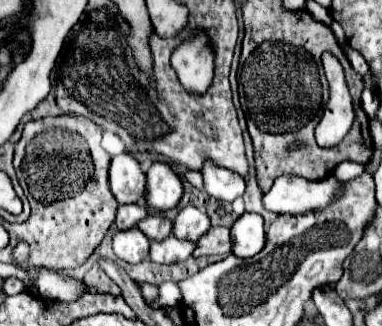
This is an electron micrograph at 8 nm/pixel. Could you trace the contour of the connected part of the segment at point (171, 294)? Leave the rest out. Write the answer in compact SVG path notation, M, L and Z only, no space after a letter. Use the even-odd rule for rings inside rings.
M173 281L159 283L159 297L157 297L157 301L151 303L151 307L161 309L165 305L177 305L179 303L181 303L181 293L179 293L177 283L173 283Z

